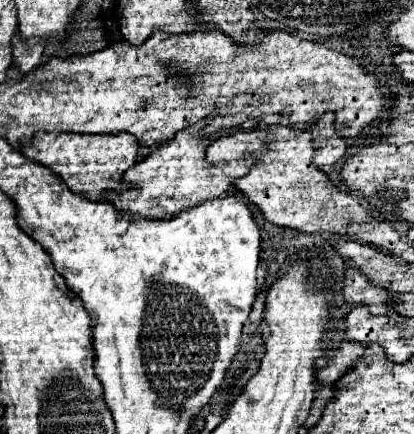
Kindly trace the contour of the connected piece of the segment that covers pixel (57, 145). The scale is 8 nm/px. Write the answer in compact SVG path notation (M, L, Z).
M52 132L52 134L36 134L34 144L24 148L24 156L44 164L54 174L58 174L66 186L86 196L92 202L104 202L106 190L124 192L130 188L122 180L124 172L138 162L138 140L132 134L116 134L116 136L100 136L100 134L66 134L66 132Z

